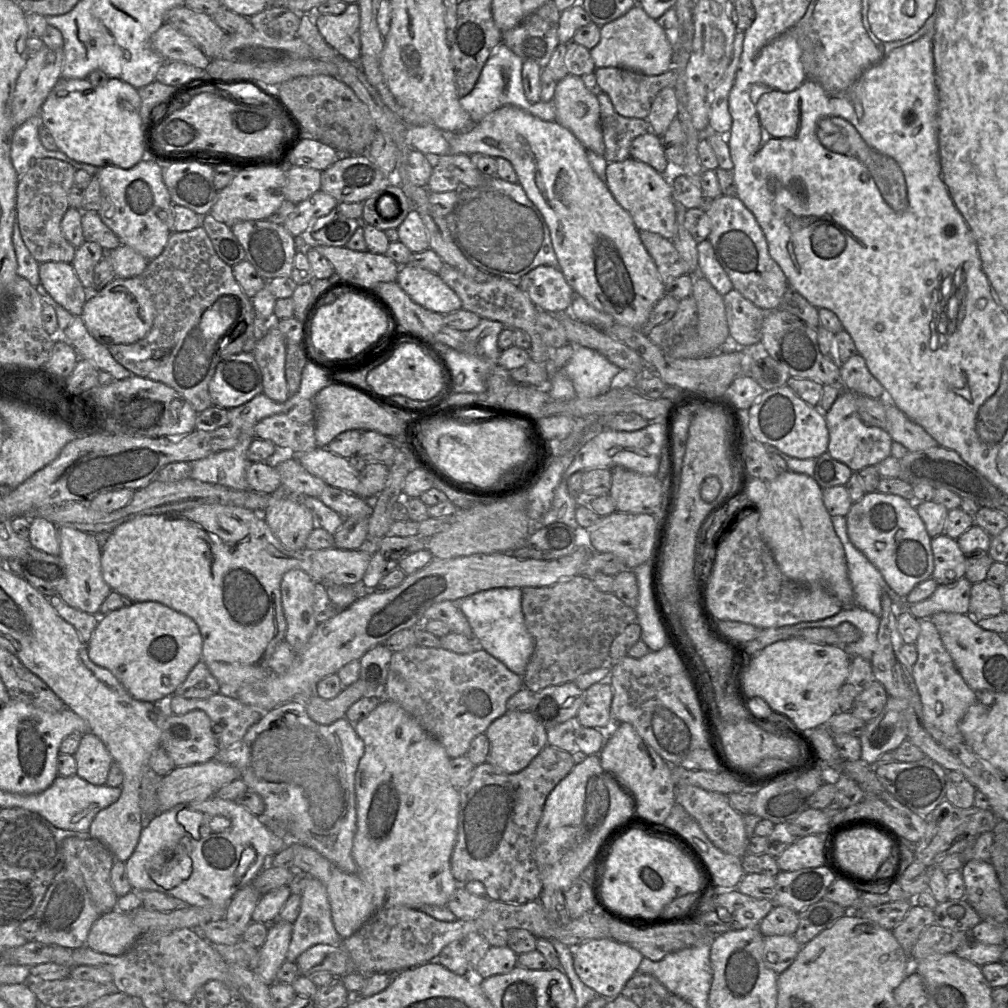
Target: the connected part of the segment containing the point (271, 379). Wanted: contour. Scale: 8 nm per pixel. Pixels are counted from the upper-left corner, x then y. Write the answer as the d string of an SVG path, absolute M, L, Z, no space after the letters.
M271 320L271 328L262 339L256 342L252 354L261 370L262 393L275 402L283 403L289 399L285 374L286 341L276 325L277 321L279 320Z

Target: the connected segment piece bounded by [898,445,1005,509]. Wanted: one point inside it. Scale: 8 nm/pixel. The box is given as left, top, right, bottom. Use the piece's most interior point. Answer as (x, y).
(940, 467)

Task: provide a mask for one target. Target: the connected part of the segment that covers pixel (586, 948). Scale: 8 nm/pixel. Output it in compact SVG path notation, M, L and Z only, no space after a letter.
M609 938L589 940L573 949L573 965L580 980L599 996L608 998L621 995L622 989L635 975L643 958L636 949Z

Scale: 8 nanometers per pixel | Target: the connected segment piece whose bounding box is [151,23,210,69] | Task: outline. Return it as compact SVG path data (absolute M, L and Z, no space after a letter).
M164 23L151 37L152 48L165 61L179 61L206 69L210 59L188 36L170 24Z

